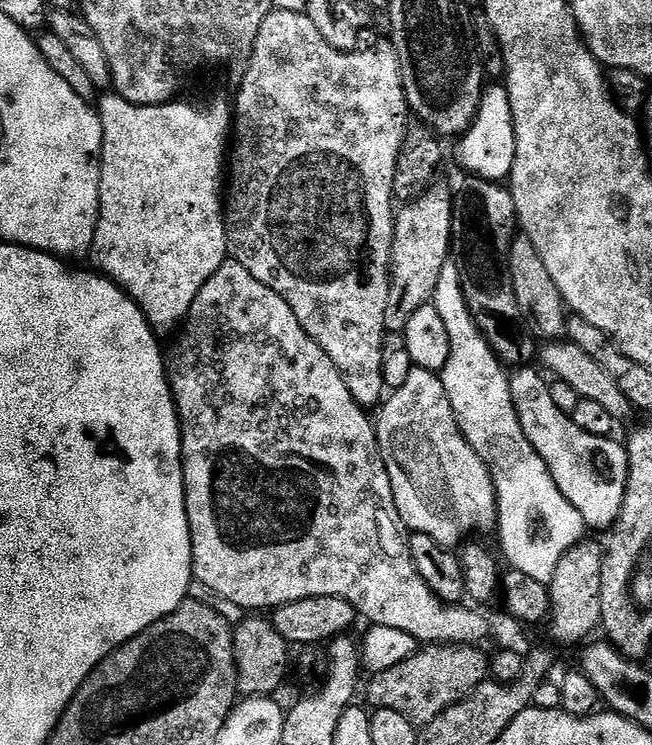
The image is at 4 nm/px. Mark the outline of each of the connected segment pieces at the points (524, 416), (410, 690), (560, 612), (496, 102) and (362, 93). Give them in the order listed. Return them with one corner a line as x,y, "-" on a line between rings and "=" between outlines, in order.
517,367
508,381
518,422
522,422
530,446
534,446
542,462
546,462
558,490
562,490
566,502
582,514
585,525
589,529
611,529
622,510
628,485
628,449
612,436
596,437
576,426
571,416
558,410
550,395
549,381
544,381
534,369
=
471,644
427,645
404,662
370,678
369,705
375,709
395,710
417,726
426,725
484,683
489,675
490,660
482,651
481,647
=
585,538
574,545
558,562
554,578
548,583
550,594
550,625
552,636
560,644
576,644
587,641
592,631
601,627
602,618
602,562
604,548
596,540
=
492,82
485,87
484,93
480,95
478,114
467,132
459,137
457,144
460,145
456,148
456,160
465,168
468,176
477,176
485,182
507,181
511,177
516,153
516,135
508,89
503,83
=
276,8
262,22
262,30
258,30
258,38
254,42
254,54
250,58
250,66
239,81
234,100
234,127
230,133
230,163
226,168
226,215
224,229
228,235
228,251
231,259
238,261
262,286
274,290
294,310
294,318
306,330
318,346
334,362
338,374
342,374
342,382
346,382
346,390
350,390
350,398
358,402
365,410
372,410
385,399
386,389
382,378
382,366
386,355
384,336
386,337
386,298
388,297
388,277
392,263
392,235
394,234
394,166
398,162
398,150
402,146
404,129
410,123
410,113
406,94
402,86
400,63
391,47
384,46
377,52
339,52
330,46
318,34
318,26
310,22
305,11
282,10

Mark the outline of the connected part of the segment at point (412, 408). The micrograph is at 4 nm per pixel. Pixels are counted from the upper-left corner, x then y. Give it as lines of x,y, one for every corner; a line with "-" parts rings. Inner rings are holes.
413,366
410,378
406,378
406,383
383,401
379,412
380,417
375,417
374,420
378,446
382,462
386,466
386,474
390,474
390,486
394,490
398,514
409,533
426,534
442,547
455,549
471,537
468,536
471,532
488,532
491,528
493,531
497,522
492,472
486,462
478,458
474,446
466,442
441,377
425,368

